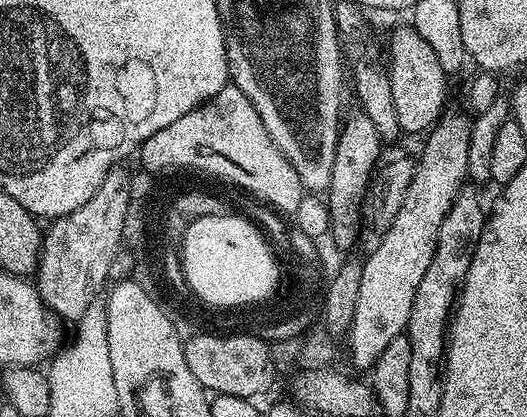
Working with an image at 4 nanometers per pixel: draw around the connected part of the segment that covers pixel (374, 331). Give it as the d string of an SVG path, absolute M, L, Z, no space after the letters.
M449 113L447 116L441 117L440 121L431 130L427 131L426 137L423 139L423 141L425 140L424 147L421 148L420 154L418 153L418 157L416 158L414 178L410 184L410 188L406 188L406 196L402 196L402 208L398 208L398 216L394 216L394 224L390 224L390 228L379 235L380 243L373 248L372 255L366 260L363 259L360 268L360 287L358 288L358 296L356 297L354 318L352 325L346 331L346 339L348 338L348 350L352 353L353 364L358 369L364 370L364 372L371 371L372 365L378 360L378 356L382 356L382 351L386 348L386 344L390 344L390 340L394 340L394 336L407 331L408 321L410 320L410 308L414 308L414 292L418 292L418 284L422 284L422 276L426 276L426 268L430 268L430 260L434 260L434 248L438 244L438 232L442 228L442 220L446 220L446 212L450 212L454 200L460 195L461 190L465 189L466 183L469 181L467 174L467 152L469 151L472 123L467 113L459 113L452 115Z

